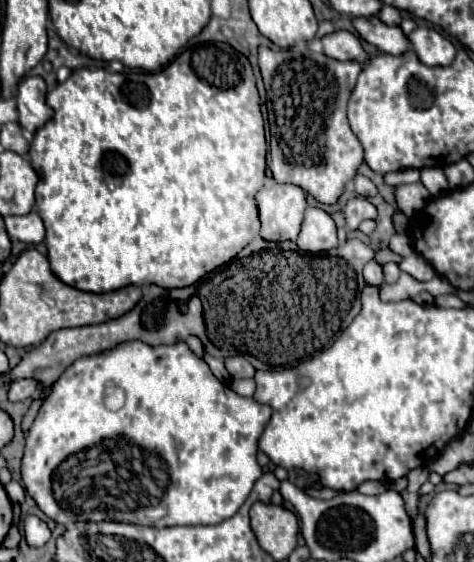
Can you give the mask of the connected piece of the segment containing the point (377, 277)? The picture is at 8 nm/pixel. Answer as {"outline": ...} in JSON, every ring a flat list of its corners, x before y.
{"outline":[[372,258,366,266,364,266,364,278,368,280,368,284,382,284,382,266]]}

